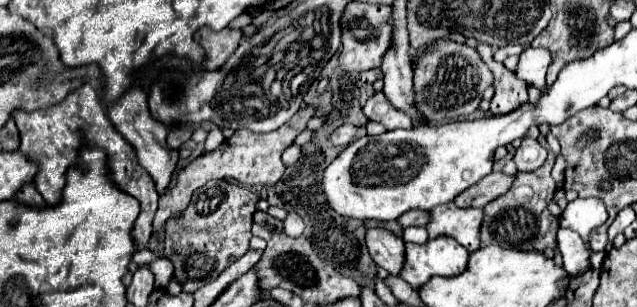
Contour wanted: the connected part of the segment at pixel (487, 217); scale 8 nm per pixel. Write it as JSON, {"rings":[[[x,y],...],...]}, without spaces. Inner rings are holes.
{"rings":[[[533,123],[530,126],[530,128],[528,129],[527,133],[524,135],[523,138],[514,140],[511,143],[512,146],[515,149],[517,149],[521,145],[522,139],[524,139],[526,137],[530,137],[530,138],[533,138],[533,139],[537,139],[538,138],[539,143],[543,147],[545,147],[547,149],[548,155],[547,155],[547,158],[546,158],[546,163],[544,163],[544,165],[542,165],[542,167],[540,167],[540,169],[538,169],[538,171],[534,171],[534,173],[522,173],[522,175],[518,175],[518,177],[516,177],[516,179],[514,179],[514,183],[512,183],[512,187],[510,187],[510,191],[508,191],[508,193],[506,193],[506,195],[502,195],[502,197],[498,197],[498,199],[494,199],[494,201],[490,201],[490,203],[488,203],[488,205],[486,205],[486,207],[484,207],[484,223],[482,223],[482,229],[480,229],[480,237],[482,237],[482,245],[492,245],[492,243],[500,243],[500,245],[504,245],[504,247],[514,247],[514,249],[518,249],[518,251],[544,251],[544,249],[546,249],[546,247],[552,247],[552,249],[554,249],[554,245],[556,245],[556,243],[554,243],[554,241],[556,241],[556,231],[558,231],[558,219],[556,219],[556,217],[554,217],[554,215],[552,215],[552,213],[550,213],[550,211],[548,211],[548,201],[550,201],[550,199],[552,199],[552,197],[554,197],[554,191],[556,191],[556,183],[554,183],[554,179],[552,179],[552,175],[551,175],[551,171],[552,171],[552,167],[554,167],[554,159],[556,159],[556,155],[554,155],[554,153],[552,153],[552,151],[551,151],[551,149],[550,149],[550,147],[548,145],[548,142],[546,140],[546,137],[544,135],[540,134],[540,131],[538,129],[538,125],[536,123]]]}

